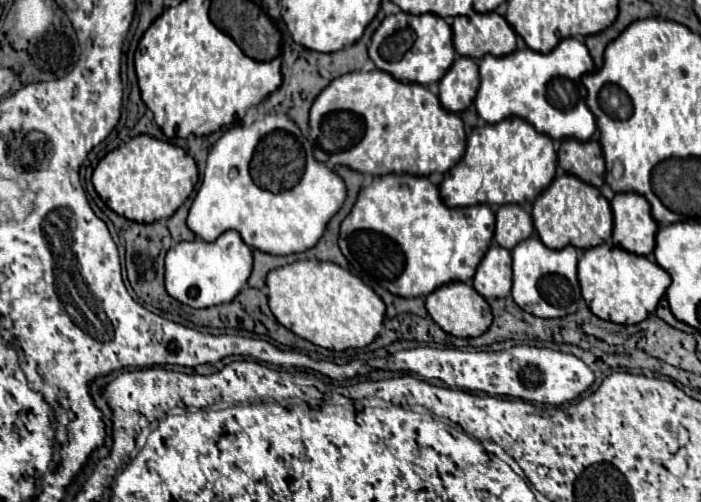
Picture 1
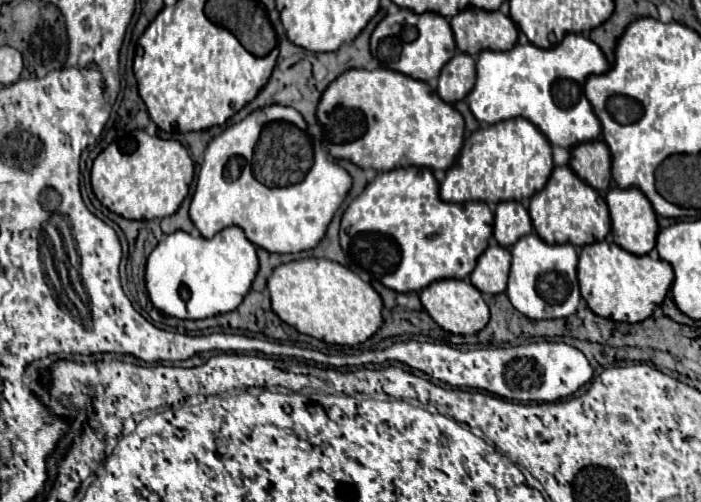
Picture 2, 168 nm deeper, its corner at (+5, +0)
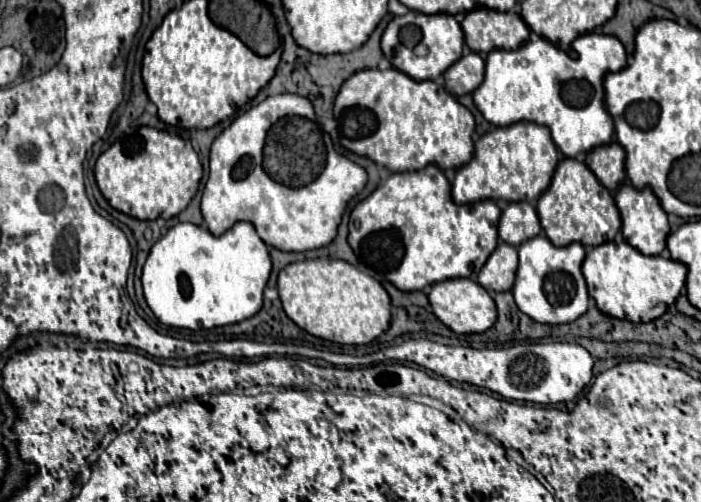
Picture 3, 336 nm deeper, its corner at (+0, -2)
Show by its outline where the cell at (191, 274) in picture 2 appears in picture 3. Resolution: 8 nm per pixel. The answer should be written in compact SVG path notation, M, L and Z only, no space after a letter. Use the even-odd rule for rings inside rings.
M182 222L172 226L168 234L152 246L142 270L142 288L150 310L162 324L174 328L202 330L242 322L254 316L262 306L262 290L268 282L270 270L272 262L268 246L260 240L250 222L236 222L222 236L212 236L208 230L196 224Z

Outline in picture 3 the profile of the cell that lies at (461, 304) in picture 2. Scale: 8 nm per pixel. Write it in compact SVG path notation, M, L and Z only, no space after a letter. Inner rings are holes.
M452 278L444 280L432 286L428 294L430 306L438 320L442 320L452 332L458 334L476 334L476 332L486 332L494 320L496 320L496 304L490 298L490 294L474 280L470 278Z

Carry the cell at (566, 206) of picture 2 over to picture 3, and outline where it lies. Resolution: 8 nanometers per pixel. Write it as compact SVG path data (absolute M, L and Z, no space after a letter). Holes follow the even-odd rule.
M564 158L558 164L552 184L538 200L536 212L546 238L554 246L568 246L572 242L580 242L582 246L600 246L604 242L612 242L620 230L620 214L614 198L588 170L588 166L574 158Z

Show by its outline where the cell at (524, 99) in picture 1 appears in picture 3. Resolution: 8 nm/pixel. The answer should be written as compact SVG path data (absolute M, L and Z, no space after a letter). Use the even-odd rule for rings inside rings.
M582 34L570 44L570 52L556 48L544 38L528 40L516 50L492 50L486 58L484 82L472 94L476 108L494 126L510 126L520 120L548 126L556 148L568 158L576 158L596 146L608 144L614 136L614 122L604 106L602 80L608 72L620 72L626 66L626 50L614 36Z

